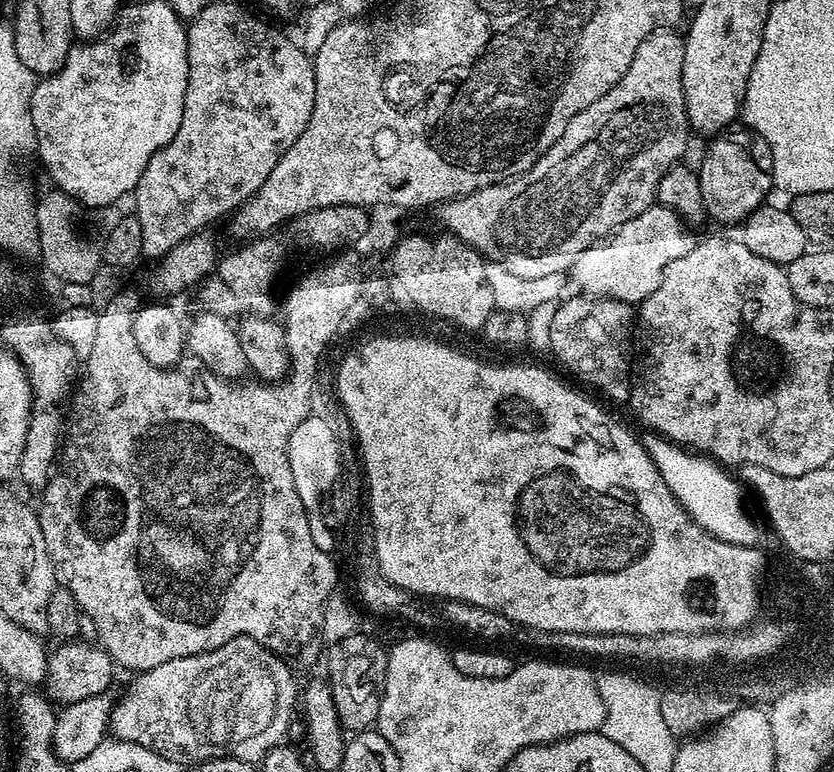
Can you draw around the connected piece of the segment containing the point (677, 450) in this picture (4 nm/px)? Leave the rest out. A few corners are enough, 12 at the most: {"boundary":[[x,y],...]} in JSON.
{"boundary":[[659,433],[640,444],[700,528],[757,547],[743,487]]}

